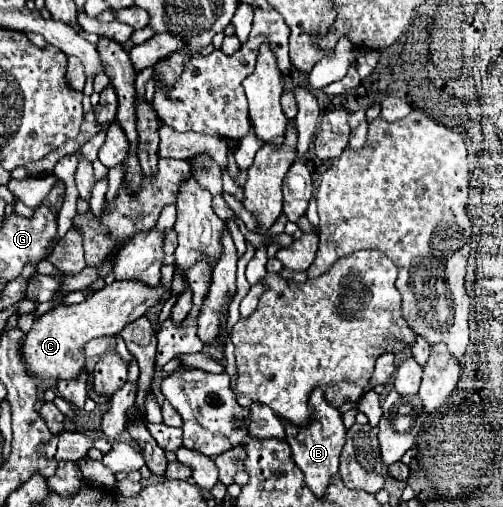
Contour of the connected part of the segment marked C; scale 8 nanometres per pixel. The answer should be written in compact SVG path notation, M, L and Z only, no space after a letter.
M113 282L101 290L97 290L93 296L87 296L81 304L57 304L51 310L47 310L43 316L33 320L31 330L21 340L21 356L29 370L29 374L49 380L49 378L75 378L79 370L85 366L85 344L99 336L119 334L121 328L137 318L141 318L149 306L153 306L165 290L161 288L149 288L141 282Z

